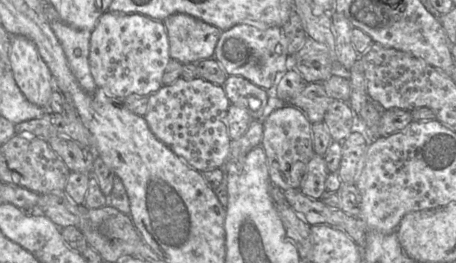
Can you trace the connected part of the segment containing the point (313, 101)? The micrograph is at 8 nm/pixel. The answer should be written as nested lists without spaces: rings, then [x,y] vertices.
[[[322,82],[306,83],[304,89],[289,101],[289,104],[302,110],[313,124],[323,122],[324,115],[332,99],[328,97]]]

